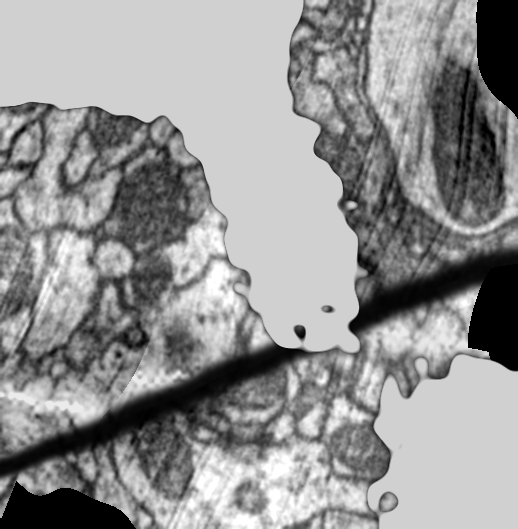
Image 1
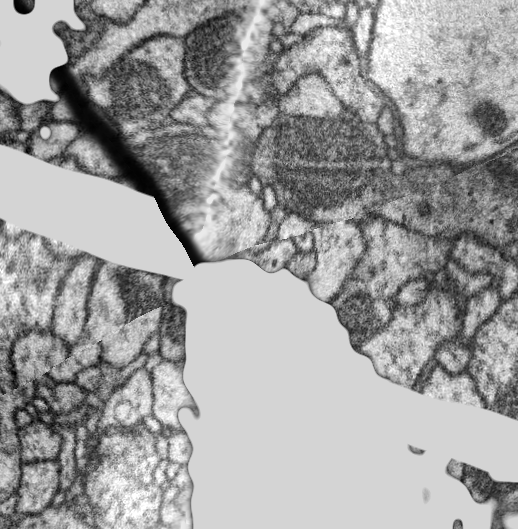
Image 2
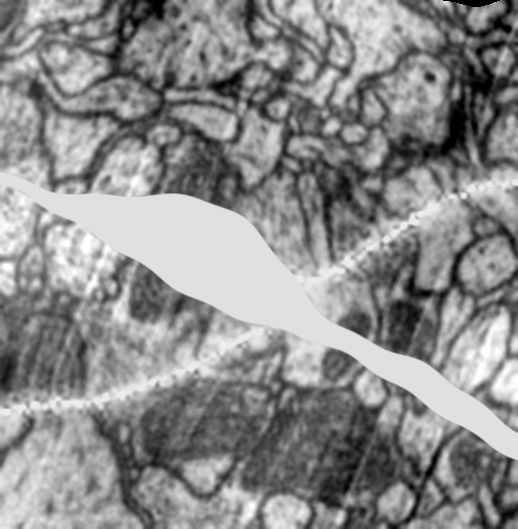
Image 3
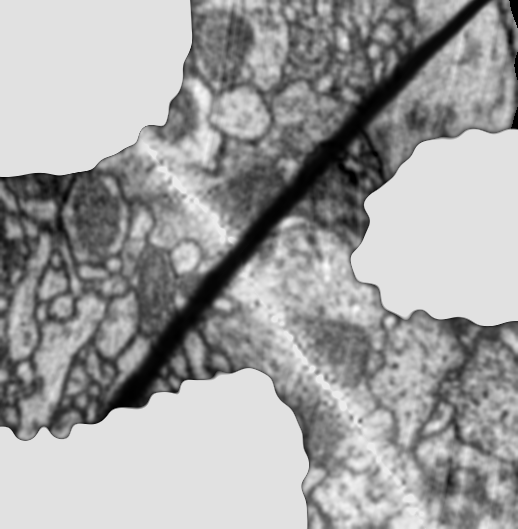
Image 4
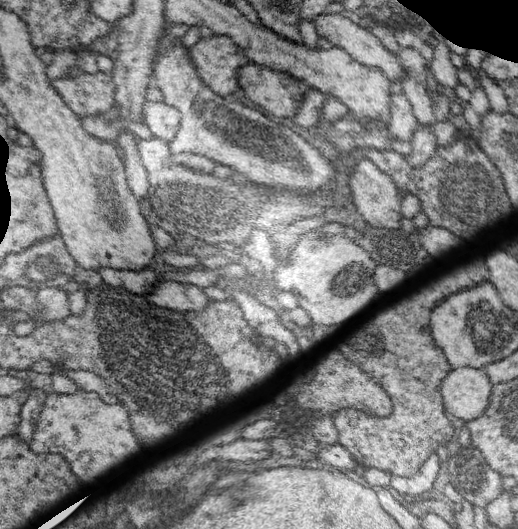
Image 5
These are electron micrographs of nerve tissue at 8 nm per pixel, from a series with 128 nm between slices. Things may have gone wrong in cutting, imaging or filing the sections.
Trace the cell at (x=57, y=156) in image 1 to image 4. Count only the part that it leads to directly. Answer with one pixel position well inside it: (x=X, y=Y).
(x=60, y=345)

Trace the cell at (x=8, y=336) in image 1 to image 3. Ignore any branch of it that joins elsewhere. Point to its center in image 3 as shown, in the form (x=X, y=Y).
(x=456, y=309)

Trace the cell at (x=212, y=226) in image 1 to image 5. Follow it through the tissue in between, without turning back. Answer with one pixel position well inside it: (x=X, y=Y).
(x=333, y=278)

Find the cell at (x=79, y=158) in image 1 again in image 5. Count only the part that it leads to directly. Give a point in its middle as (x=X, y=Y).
(x=507, y=275)

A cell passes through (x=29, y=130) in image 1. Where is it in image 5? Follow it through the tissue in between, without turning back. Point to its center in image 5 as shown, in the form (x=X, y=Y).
(x=462, y=192)

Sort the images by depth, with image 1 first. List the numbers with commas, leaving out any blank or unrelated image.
1, 2, 3, 4, 5

